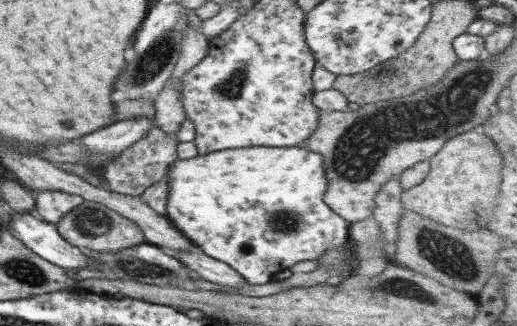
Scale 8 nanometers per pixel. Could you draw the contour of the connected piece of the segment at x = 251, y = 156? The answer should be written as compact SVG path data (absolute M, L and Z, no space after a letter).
M296 146L288 148L232 148L232 150L222 150L222 152L210 152L210 154L196 155L185 160L176 159L170 164L167 170L167 210L166 217L182 233L184 233L200 250L231 266L248 284L266 284L271 277L286 274L287 270L296 262L301 260L318 260L326 251L344 244L348 240L348 230L350 224L339 214L336 214L322 200L327 191L327 180L325 169L323 168L323 156L317 152L312 152L306 146Z

